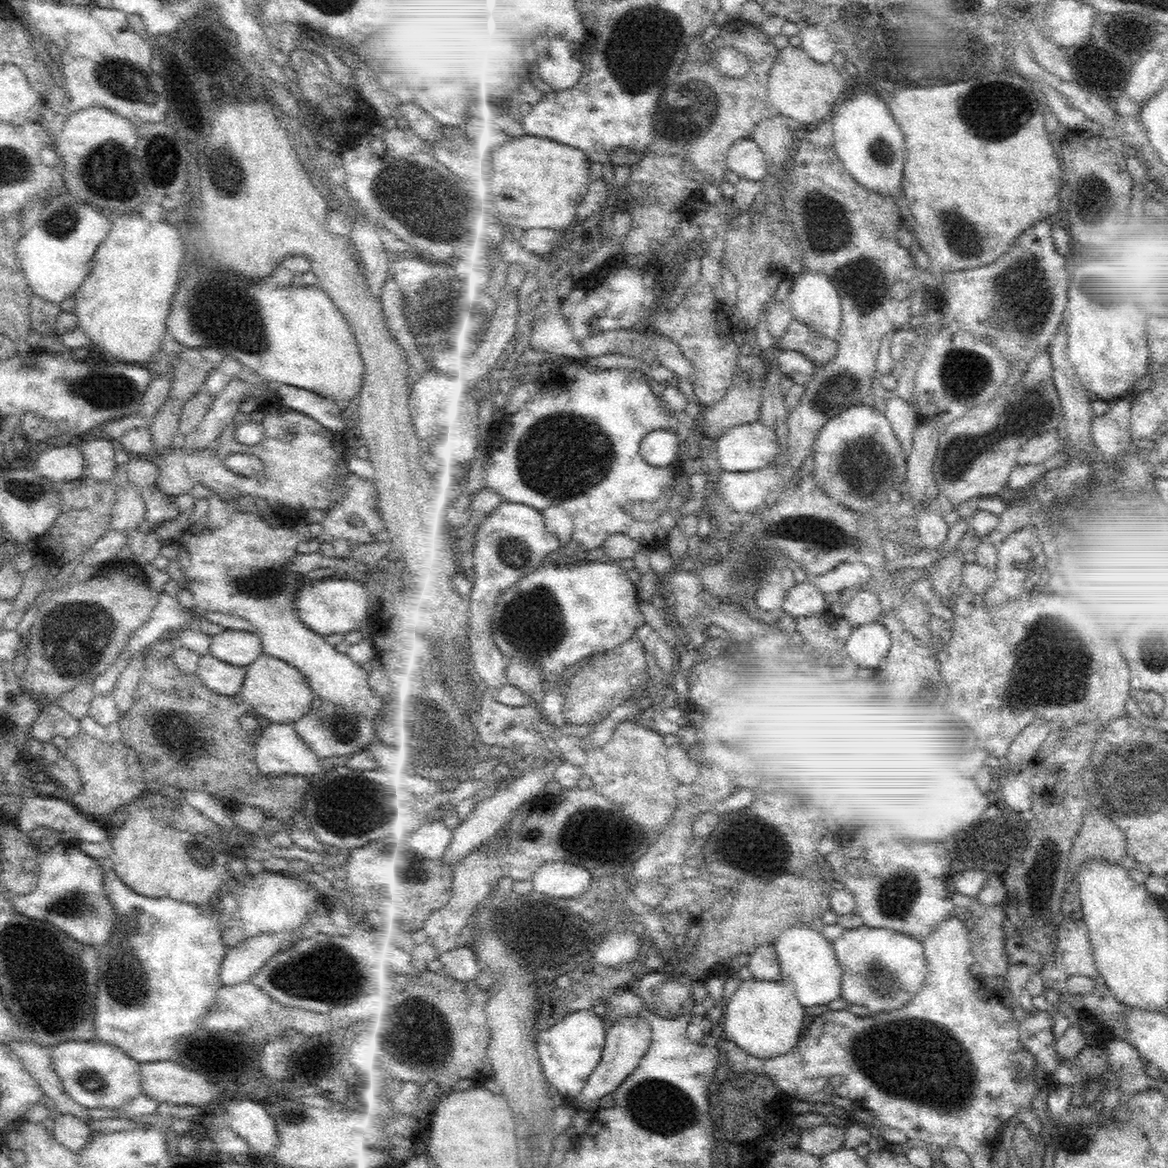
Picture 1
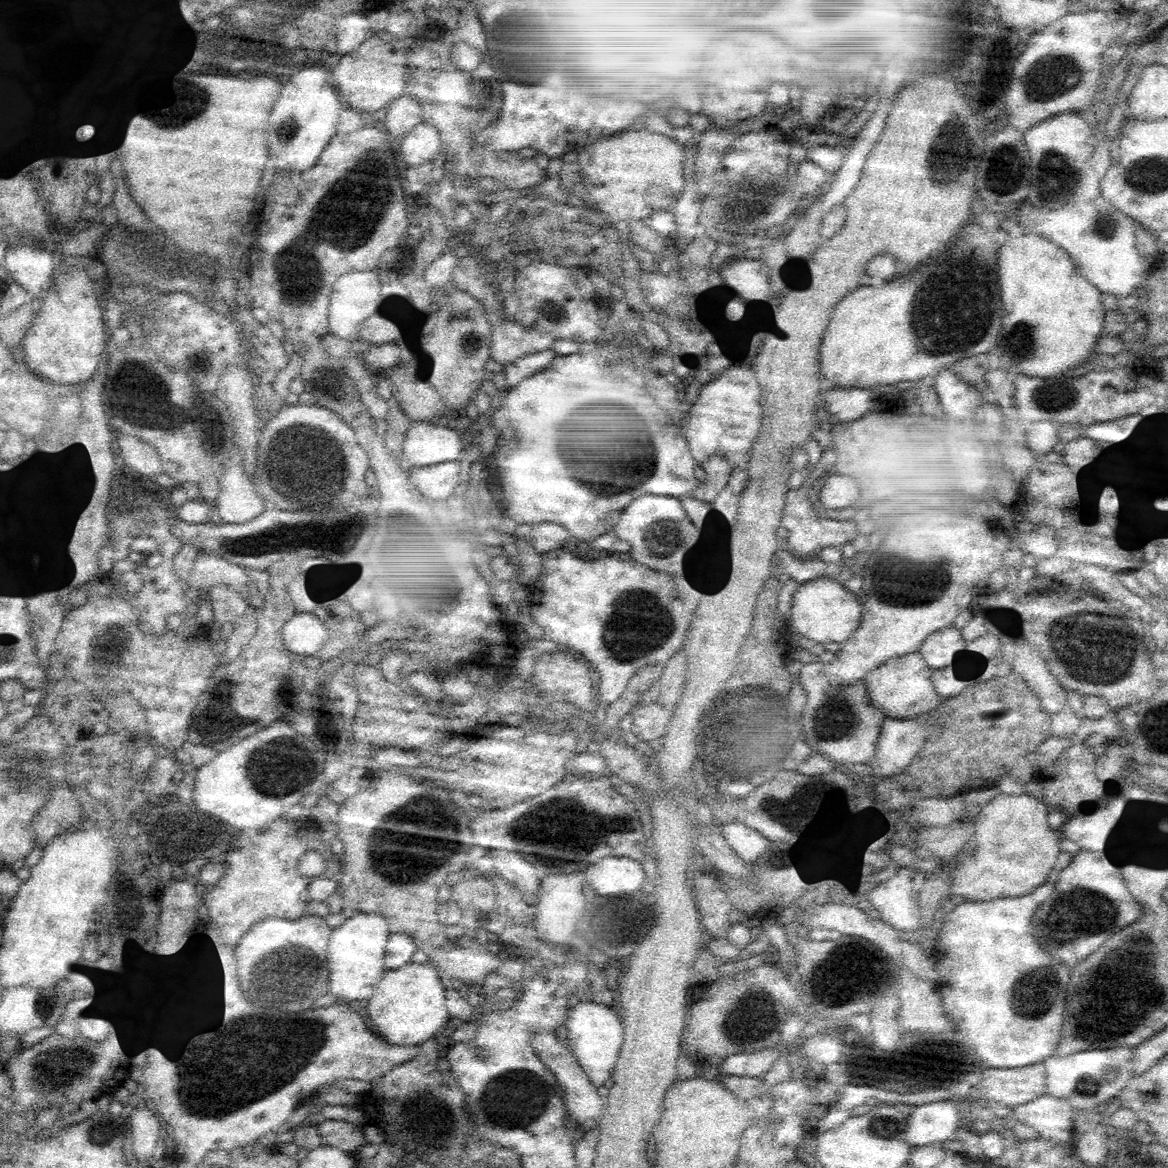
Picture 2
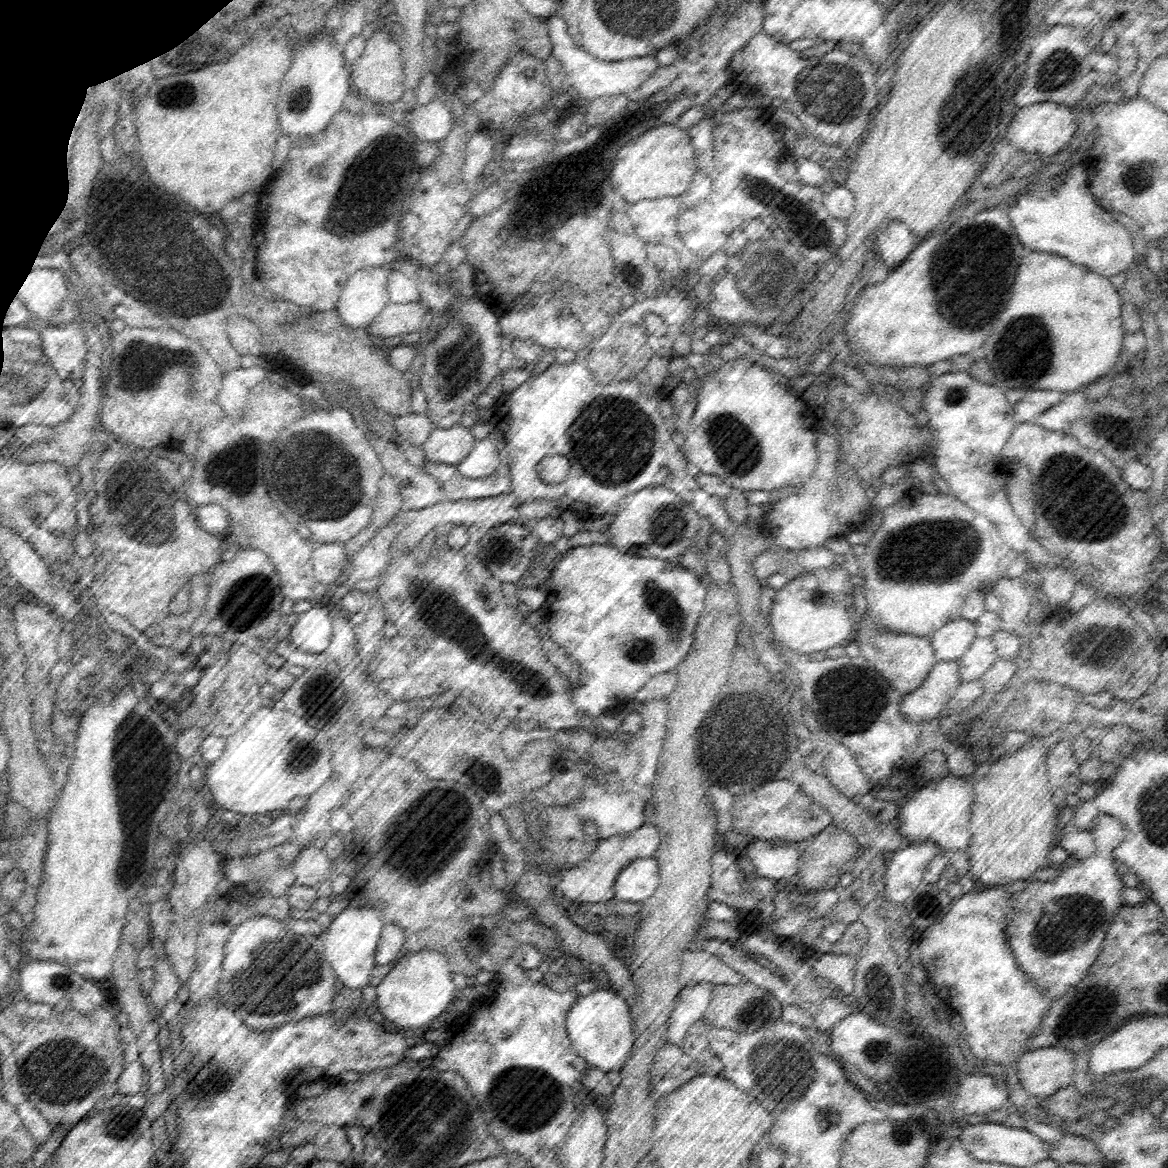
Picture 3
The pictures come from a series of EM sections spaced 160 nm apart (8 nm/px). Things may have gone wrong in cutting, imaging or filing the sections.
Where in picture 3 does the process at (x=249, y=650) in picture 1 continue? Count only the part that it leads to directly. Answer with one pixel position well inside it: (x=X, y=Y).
(x=952, y=641)

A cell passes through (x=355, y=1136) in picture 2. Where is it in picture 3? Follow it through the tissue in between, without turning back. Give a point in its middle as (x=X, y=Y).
(x=332, y=1144)

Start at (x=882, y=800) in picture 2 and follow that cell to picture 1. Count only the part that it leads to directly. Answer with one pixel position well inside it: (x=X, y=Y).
(x=185, y=736)

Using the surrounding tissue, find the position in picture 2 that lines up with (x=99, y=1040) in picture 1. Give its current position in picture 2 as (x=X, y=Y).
(x=1069, y=1046)

